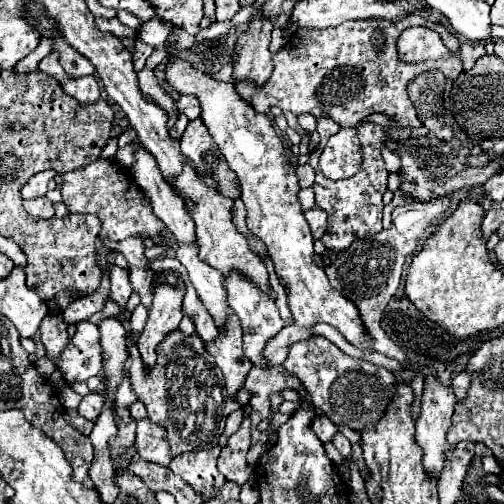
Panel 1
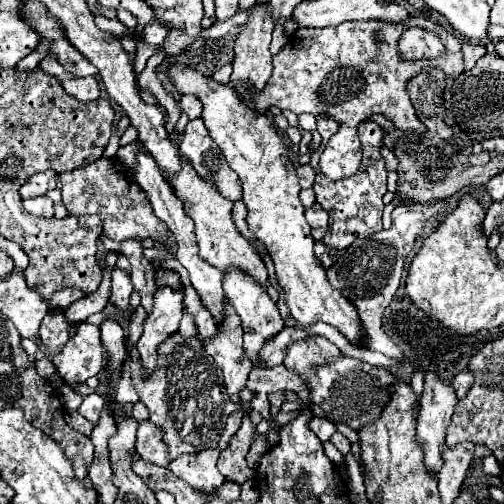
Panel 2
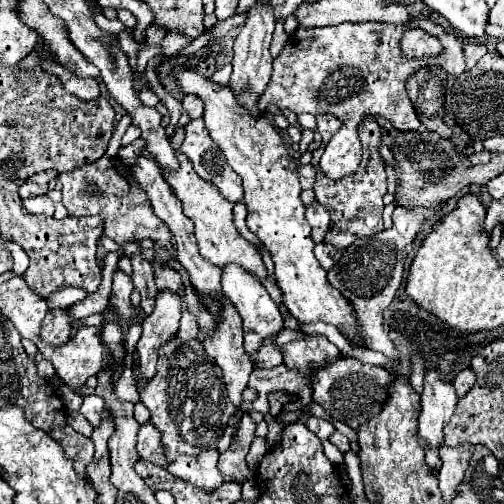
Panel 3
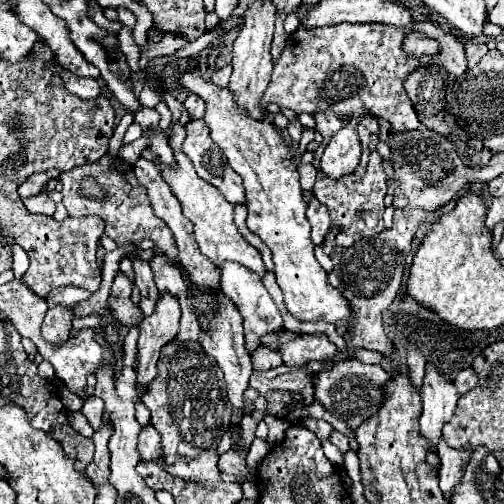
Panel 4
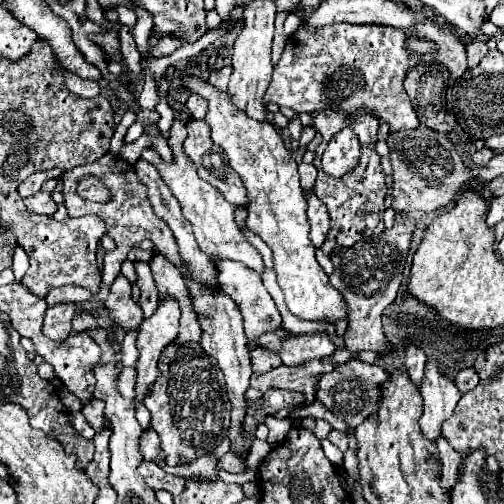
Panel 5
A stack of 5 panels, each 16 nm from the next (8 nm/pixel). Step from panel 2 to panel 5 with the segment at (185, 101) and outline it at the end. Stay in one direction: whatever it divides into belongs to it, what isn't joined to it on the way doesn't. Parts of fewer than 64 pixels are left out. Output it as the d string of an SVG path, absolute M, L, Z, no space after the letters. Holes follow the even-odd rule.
M190 94L190 98L186 100L186 110L190 110L192 118L204 118L206 116L206 100L202 100L198 94Z

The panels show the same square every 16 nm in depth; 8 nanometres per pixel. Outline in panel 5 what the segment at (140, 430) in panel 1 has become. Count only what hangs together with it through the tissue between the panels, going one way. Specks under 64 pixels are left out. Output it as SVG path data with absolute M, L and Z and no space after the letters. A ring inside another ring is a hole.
M154 428L142 430L142 436L140 436L140 452L142 452L144 460L152 460L152 462L156 462L158 456L162 454L160 436L156 434Z

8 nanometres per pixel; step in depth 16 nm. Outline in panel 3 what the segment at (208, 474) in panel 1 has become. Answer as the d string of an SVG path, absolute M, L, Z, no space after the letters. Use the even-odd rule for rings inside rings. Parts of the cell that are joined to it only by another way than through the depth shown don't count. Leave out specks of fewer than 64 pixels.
M204 450L198 456L184 454L184 456L178 456L174 462L170 462L168 470L196 488L212 492L224 482L220 470L216 468L218 454L220 454L218 450Z

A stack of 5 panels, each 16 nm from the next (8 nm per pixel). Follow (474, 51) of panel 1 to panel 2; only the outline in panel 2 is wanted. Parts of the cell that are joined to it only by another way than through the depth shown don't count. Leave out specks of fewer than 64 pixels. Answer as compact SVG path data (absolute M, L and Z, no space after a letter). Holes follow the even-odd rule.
M464 42L462 44L462 58L464 58L464 66L466 70L474 68L476 60L482 58L486 54L486 48L482 44L470 44L470 42Z

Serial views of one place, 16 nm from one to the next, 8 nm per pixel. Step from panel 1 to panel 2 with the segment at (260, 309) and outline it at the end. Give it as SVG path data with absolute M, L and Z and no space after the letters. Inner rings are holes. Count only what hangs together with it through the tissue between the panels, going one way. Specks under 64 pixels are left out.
M232 268L228 274L224 274L224 292L226 292L228 304L236 310L236 314L242 320L242 328L244 328L244 352L246 352L246 356L256 366L264 364L260 360L260 350L264 348L264 344L270 338L274 338L284 328L284 322L280 318L276 302L250 276L242 276L242 272L236 270L236 268Z

